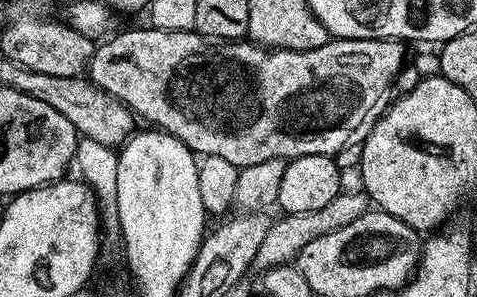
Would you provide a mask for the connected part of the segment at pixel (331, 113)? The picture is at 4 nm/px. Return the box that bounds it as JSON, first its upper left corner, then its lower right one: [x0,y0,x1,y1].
[87,25,407,169]

